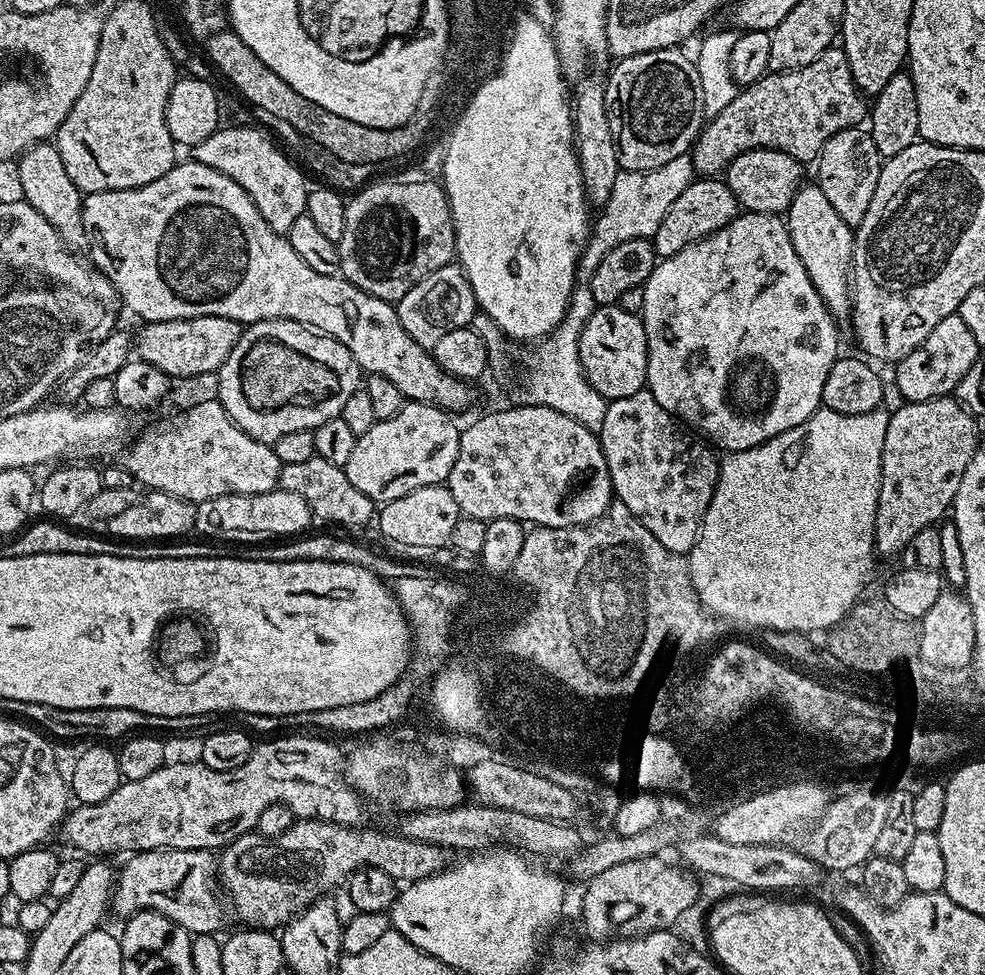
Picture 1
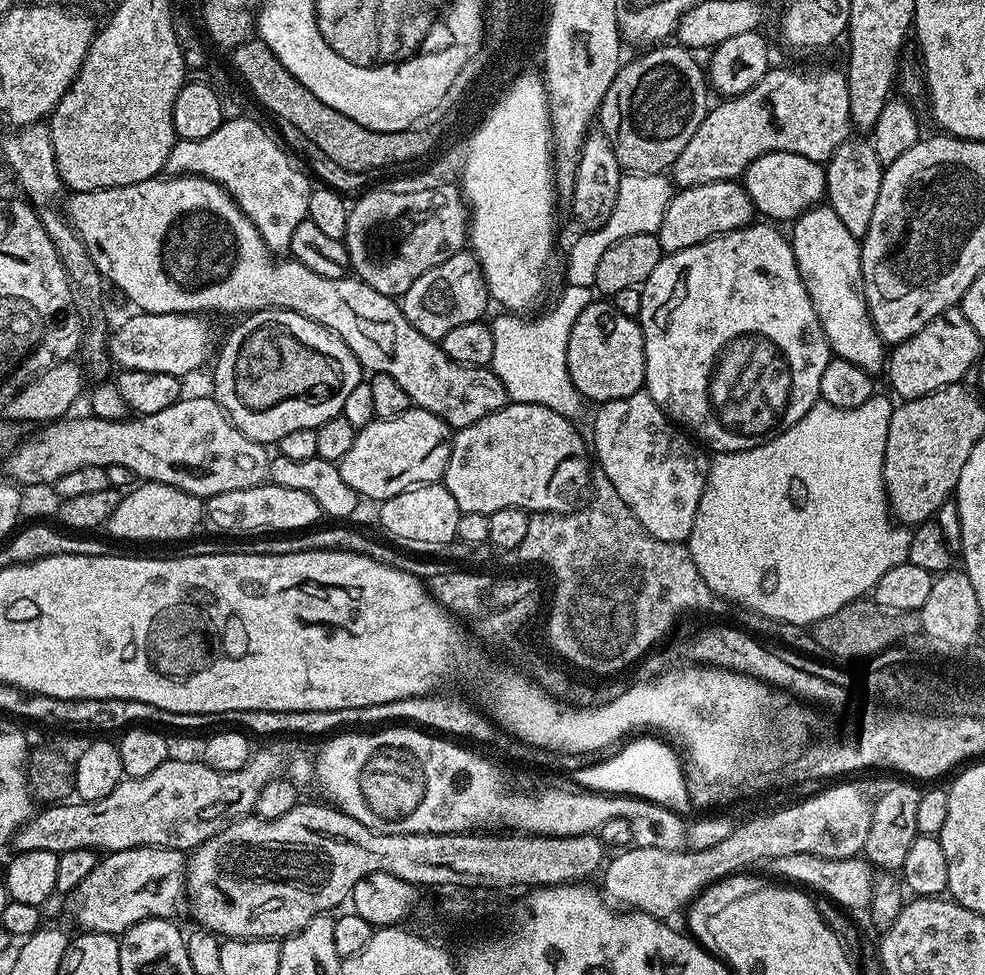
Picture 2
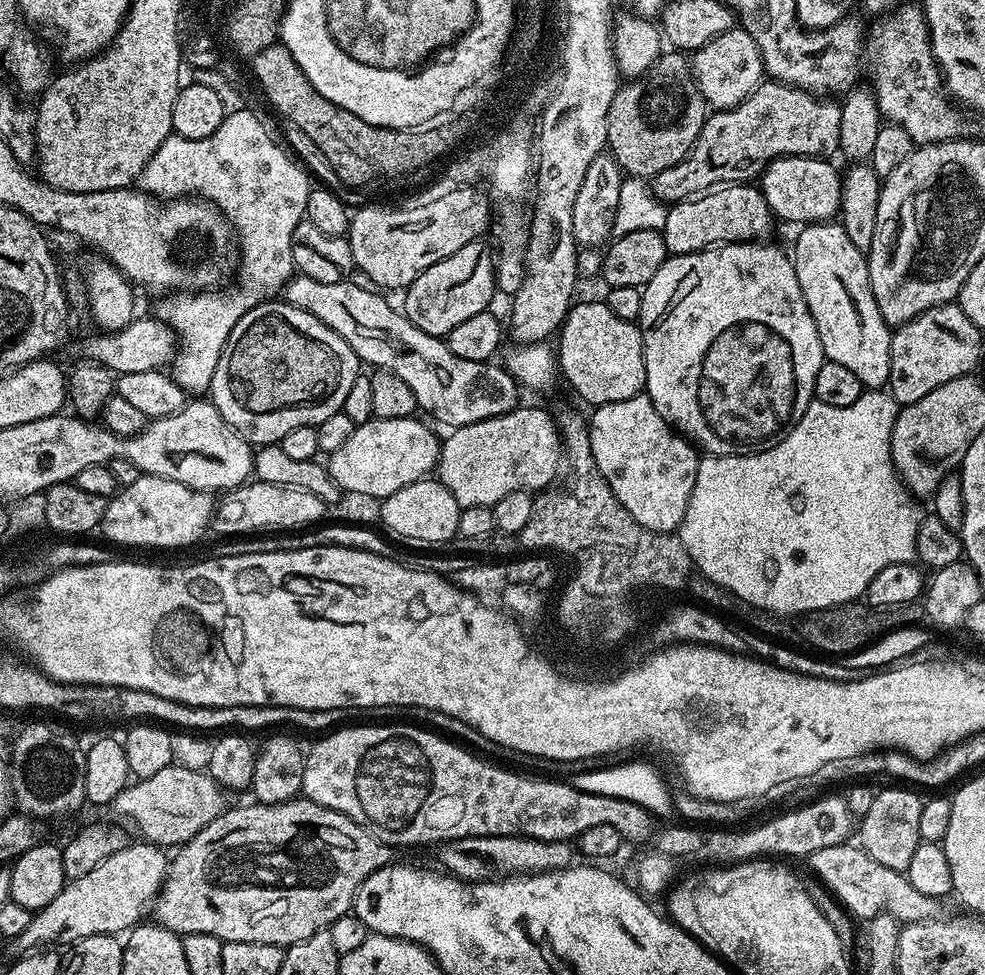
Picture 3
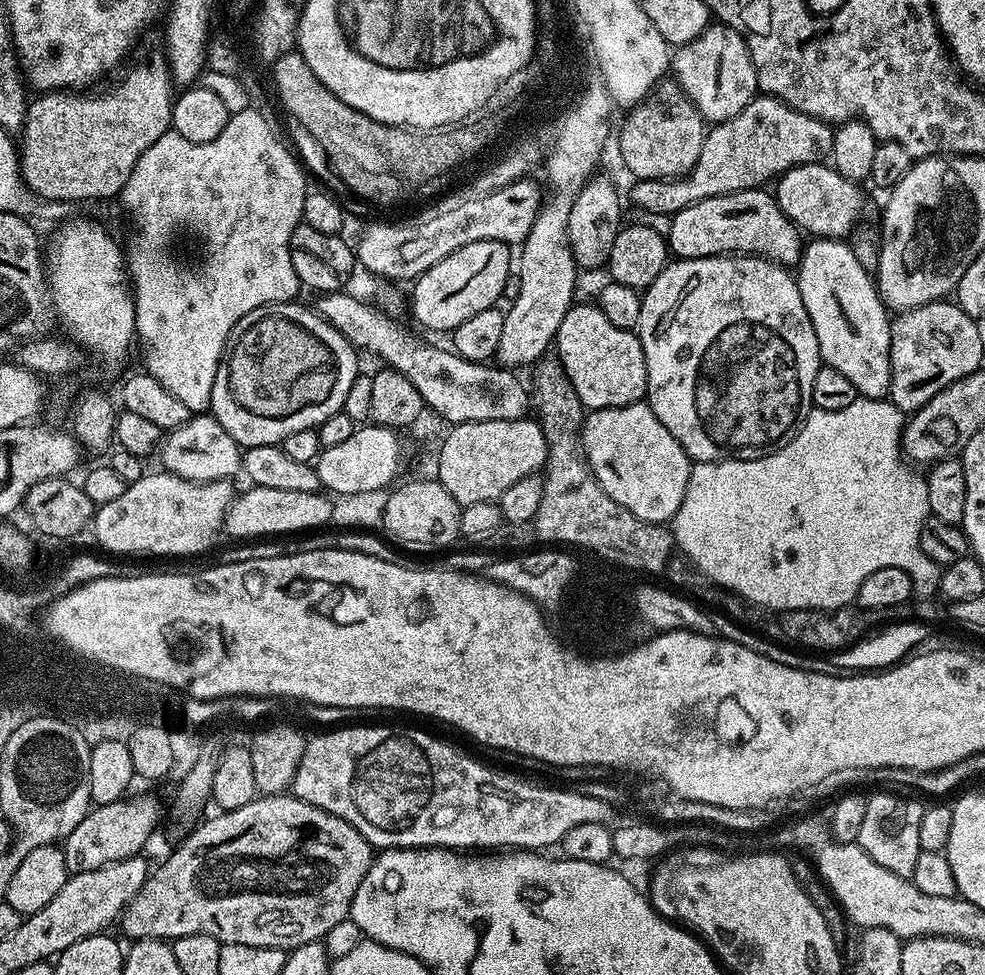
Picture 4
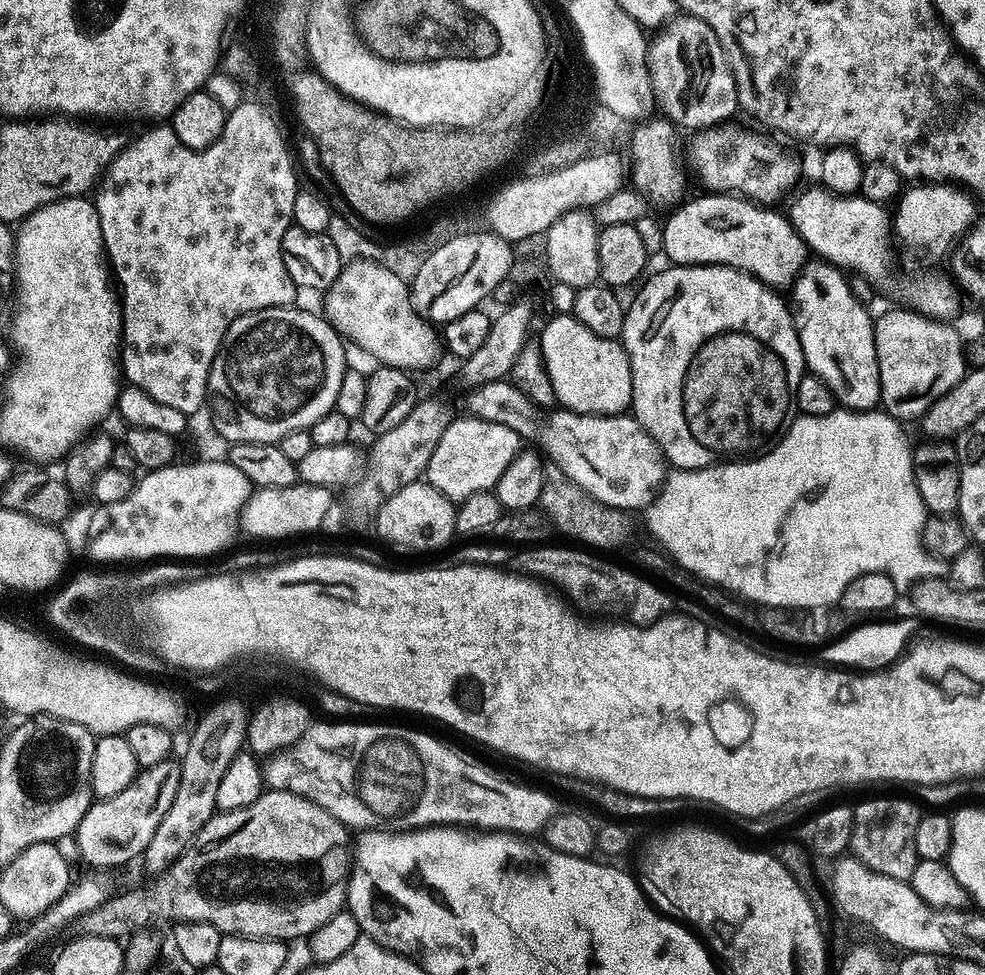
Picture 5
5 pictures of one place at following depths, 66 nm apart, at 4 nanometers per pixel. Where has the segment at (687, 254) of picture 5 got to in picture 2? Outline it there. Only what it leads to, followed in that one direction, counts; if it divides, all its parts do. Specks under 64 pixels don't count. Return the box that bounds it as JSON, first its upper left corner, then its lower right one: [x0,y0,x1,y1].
[658,180,753,253]

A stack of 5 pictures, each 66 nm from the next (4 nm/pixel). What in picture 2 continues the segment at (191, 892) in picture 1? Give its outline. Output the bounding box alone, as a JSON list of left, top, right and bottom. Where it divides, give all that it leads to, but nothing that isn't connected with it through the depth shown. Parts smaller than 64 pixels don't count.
[71,848,186,936]

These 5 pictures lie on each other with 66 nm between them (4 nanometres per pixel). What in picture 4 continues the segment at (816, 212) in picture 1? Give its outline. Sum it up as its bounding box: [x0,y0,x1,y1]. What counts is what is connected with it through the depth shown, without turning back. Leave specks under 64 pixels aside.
[796,238,890,400]

